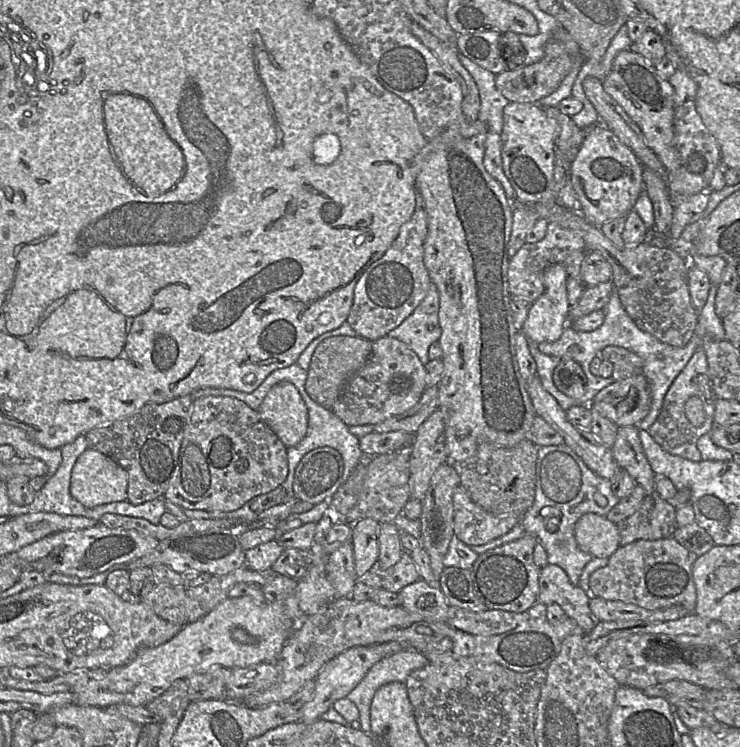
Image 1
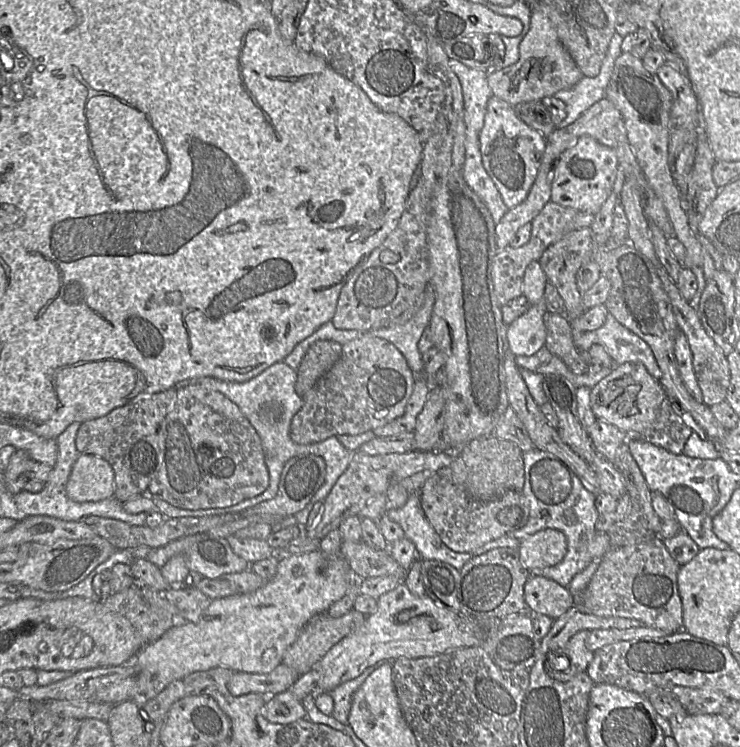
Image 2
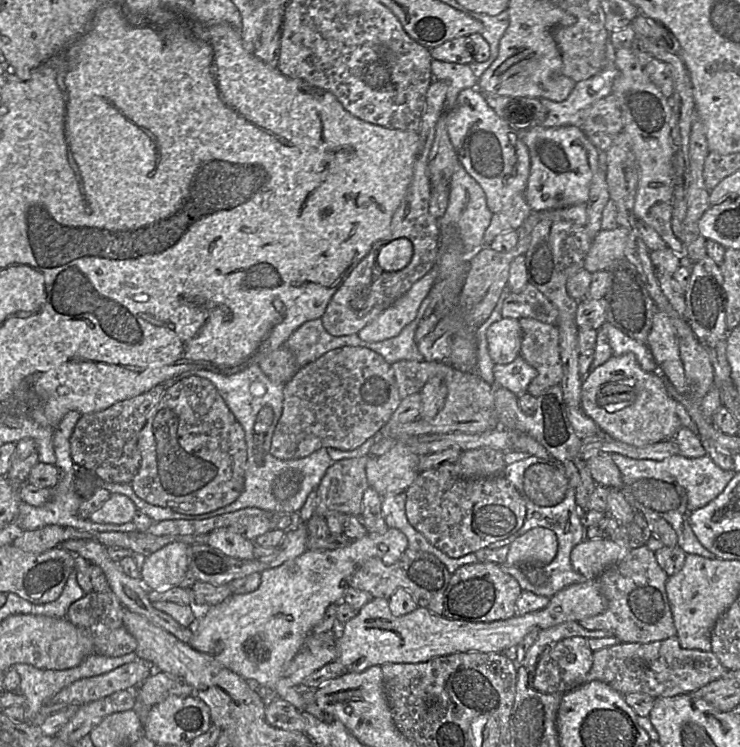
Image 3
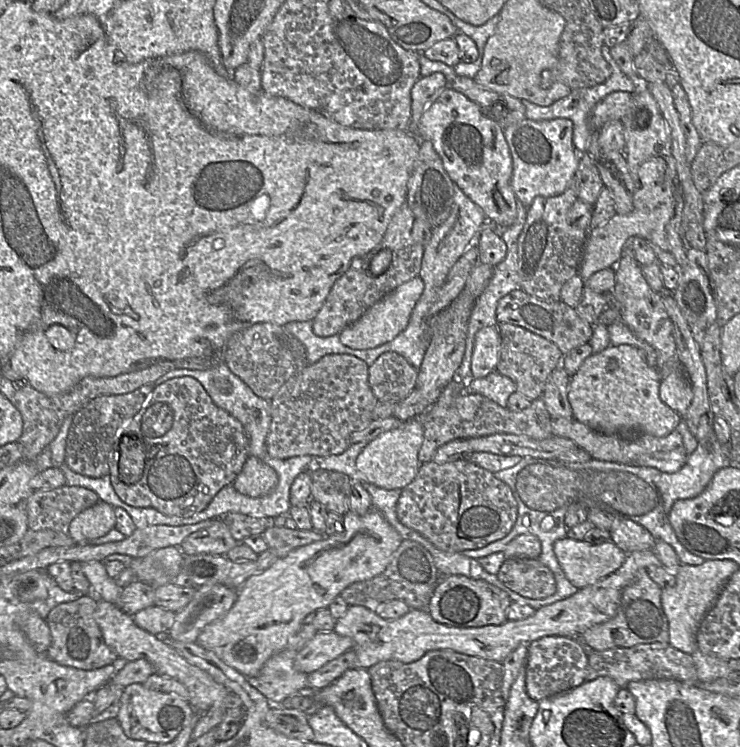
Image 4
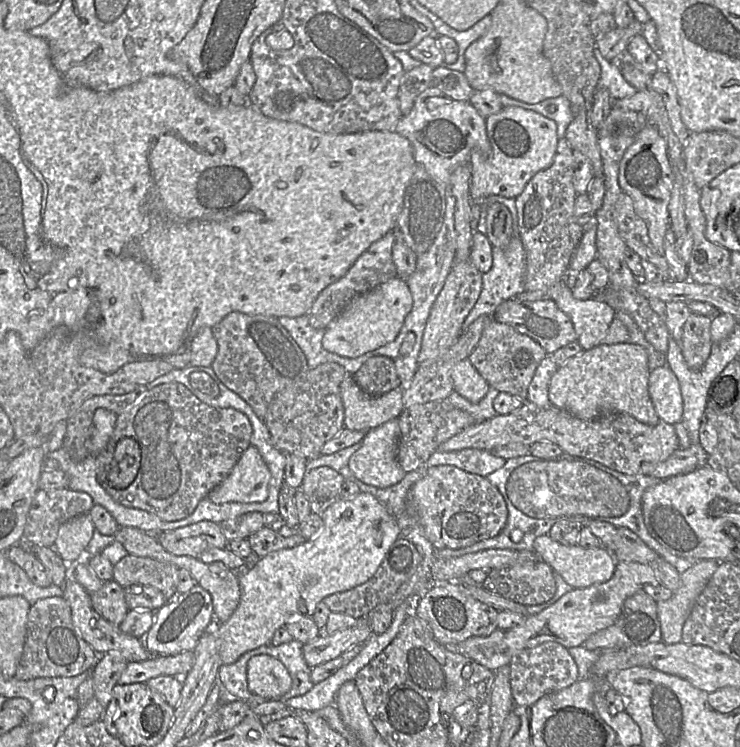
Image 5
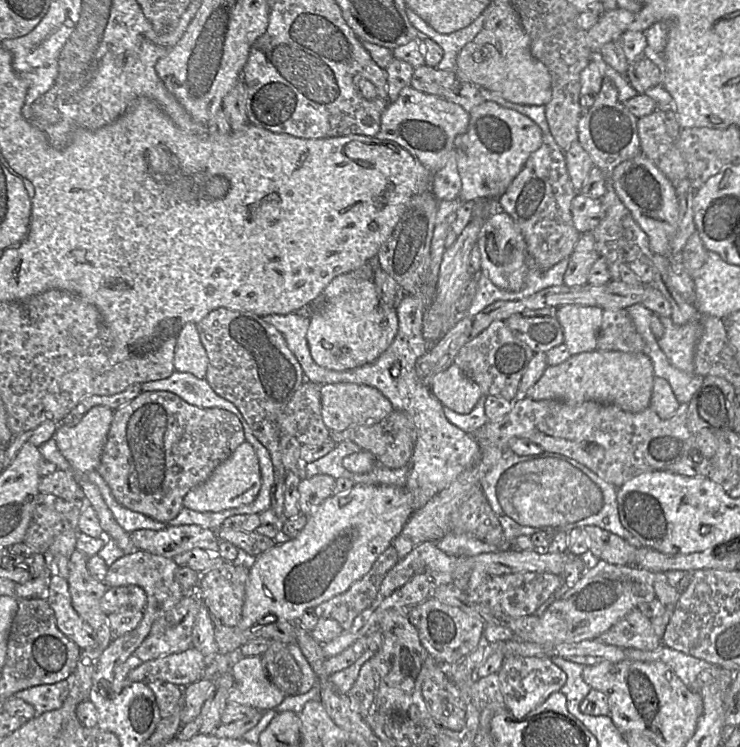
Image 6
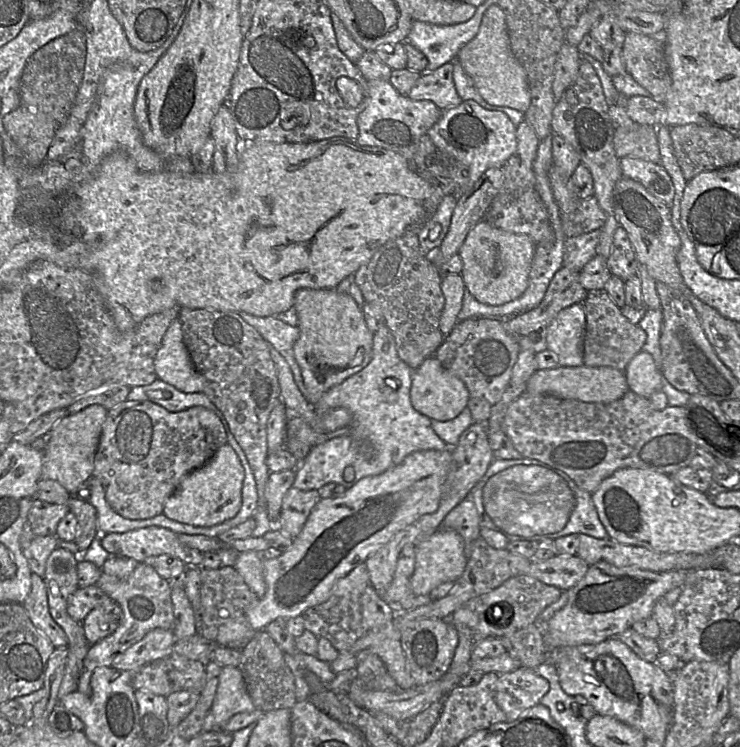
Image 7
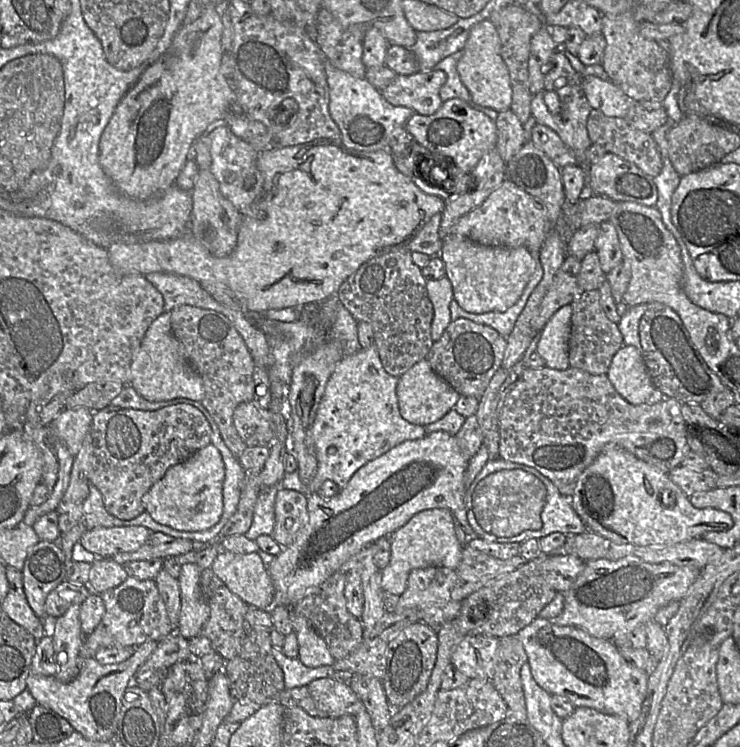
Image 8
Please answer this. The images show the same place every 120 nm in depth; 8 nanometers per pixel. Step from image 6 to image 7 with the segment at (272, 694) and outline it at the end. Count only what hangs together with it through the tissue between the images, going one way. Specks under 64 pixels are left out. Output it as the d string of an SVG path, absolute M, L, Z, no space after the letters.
M222 667L215 698L204 720L203 731L221 729L234 714L255 709L239 667Z

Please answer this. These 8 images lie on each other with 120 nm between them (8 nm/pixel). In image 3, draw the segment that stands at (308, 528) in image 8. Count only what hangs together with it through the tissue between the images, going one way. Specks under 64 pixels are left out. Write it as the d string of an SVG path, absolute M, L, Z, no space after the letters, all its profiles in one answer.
M388 528L385 533L368 532L365 536L353 540L343 548L334 550L307 550L301 555L268 568L261 572L261 583L253 591L244 594L231 594L222 602L208 608L198 607L198 619L194 622L193 637L189 643L197 651L208 654L219 664L245 680L254 680L272 697L280 697L303 712L300 689L291 688L283 695L274 695L274 689L289 662L303 649L305 640L315 626L323 619L332 603L342 602L353 574L372 557L382 560L386 566L397 562L408 548L405 534Z

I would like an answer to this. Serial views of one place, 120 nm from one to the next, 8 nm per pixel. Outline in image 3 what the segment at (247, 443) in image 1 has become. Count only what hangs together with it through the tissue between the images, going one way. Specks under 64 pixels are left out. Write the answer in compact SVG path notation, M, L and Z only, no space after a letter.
M192 375L166 389L138 439L142 460L130 485L149 504L183 514L204 514L233 503L244 489L245 431L206 378Z

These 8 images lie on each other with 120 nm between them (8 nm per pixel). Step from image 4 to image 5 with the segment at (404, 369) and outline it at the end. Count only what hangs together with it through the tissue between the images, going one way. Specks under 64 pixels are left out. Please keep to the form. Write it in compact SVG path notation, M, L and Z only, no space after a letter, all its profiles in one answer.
M382 355L368 359L353 377L370 396L383 395L401 385L393 360Z

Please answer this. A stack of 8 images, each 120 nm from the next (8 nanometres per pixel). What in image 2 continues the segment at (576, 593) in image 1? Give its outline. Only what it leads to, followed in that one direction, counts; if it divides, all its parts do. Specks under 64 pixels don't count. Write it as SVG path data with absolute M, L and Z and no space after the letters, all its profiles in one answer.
M529 576L524 588L527 611L557 619L575 605L574 595L567 587L542 577Z

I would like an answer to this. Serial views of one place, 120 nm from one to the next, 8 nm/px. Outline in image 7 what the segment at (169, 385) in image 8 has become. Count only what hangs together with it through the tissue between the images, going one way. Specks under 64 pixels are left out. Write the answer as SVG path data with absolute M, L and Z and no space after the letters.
M179 318L169 325L155 357L157 379L183 393L204 392L204 377L194 367L183 341Z

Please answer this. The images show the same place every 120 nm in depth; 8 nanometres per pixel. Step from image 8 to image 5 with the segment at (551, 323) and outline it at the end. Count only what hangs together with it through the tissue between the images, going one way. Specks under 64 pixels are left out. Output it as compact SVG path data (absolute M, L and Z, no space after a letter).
M562 281L549 289L548 296L571 319L576 341L584 351L602 344L611 322L617 316L616 310L596 298L575 299L572 289Z

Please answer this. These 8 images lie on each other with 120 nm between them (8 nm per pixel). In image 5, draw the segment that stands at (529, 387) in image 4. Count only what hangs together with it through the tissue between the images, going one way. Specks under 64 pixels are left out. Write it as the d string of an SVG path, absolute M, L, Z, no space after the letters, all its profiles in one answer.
M492 319L467 359L491 388L526 400L528 386L546 355L546 351L532 338L515 331L508 324Z

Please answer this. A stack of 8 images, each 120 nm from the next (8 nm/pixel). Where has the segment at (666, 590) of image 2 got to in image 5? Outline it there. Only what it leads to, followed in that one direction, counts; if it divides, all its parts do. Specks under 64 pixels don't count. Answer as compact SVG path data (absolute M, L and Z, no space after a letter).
M644 589L637 591L624 601L622 612L615 623L591 635L582 646L590 651L601 652L660 643L662 641L662 635L661 625L657 615L657 604Z

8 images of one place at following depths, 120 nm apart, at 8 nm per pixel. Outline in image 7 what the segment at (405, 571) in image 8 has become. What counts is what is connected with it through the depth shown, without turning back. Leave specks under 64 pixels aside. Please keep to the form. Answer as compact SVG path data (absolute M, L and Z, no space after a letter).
M438 529L415 545L415 570L410 579L414 596L428 595L444 582L456 582L467 565L463 538L453 529Z

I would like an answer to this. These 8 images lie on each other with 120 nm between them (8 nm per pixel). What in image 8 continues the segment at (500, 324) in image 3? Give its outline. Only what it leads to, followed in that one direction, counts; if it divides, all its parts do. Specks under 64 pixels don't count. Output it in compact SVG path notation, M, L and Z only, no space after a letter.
M426 359L417 362L400 376L396 394L400 415L407 422L420 426L426 426L441 419L453 409L460 397L453 387L431 369Z

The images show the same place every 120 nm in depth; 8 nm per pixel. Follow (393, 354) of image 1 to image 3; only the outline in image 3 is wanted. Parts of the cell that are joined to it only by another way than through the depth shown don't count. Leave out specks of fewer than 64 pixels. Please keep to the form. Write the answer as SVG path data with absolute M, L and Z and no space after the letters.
M359 346L336 348L301 366L294 377L285 384L283 412L271 438L270 453L280 460L295 460L306 457L320 448L354 450L380 432L401 400L392 366L380 354Z

